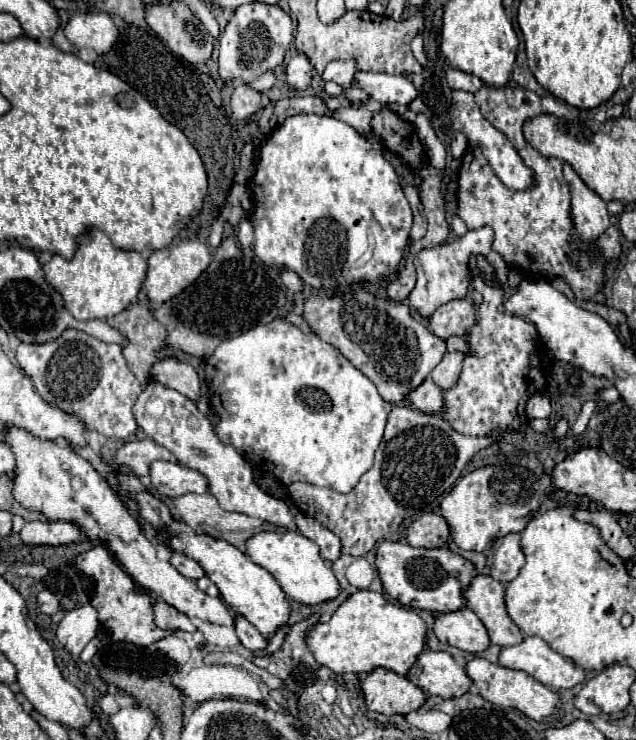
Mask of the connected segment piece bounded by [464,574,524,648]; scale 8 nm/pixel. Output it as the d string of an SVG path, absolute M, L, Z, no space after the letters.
M476 574L470 588L464 592L466 606L476 612L476 616L486 626L492 644L516 646L524 640L520 628L512 622L504 604L504 584L492 576Z

